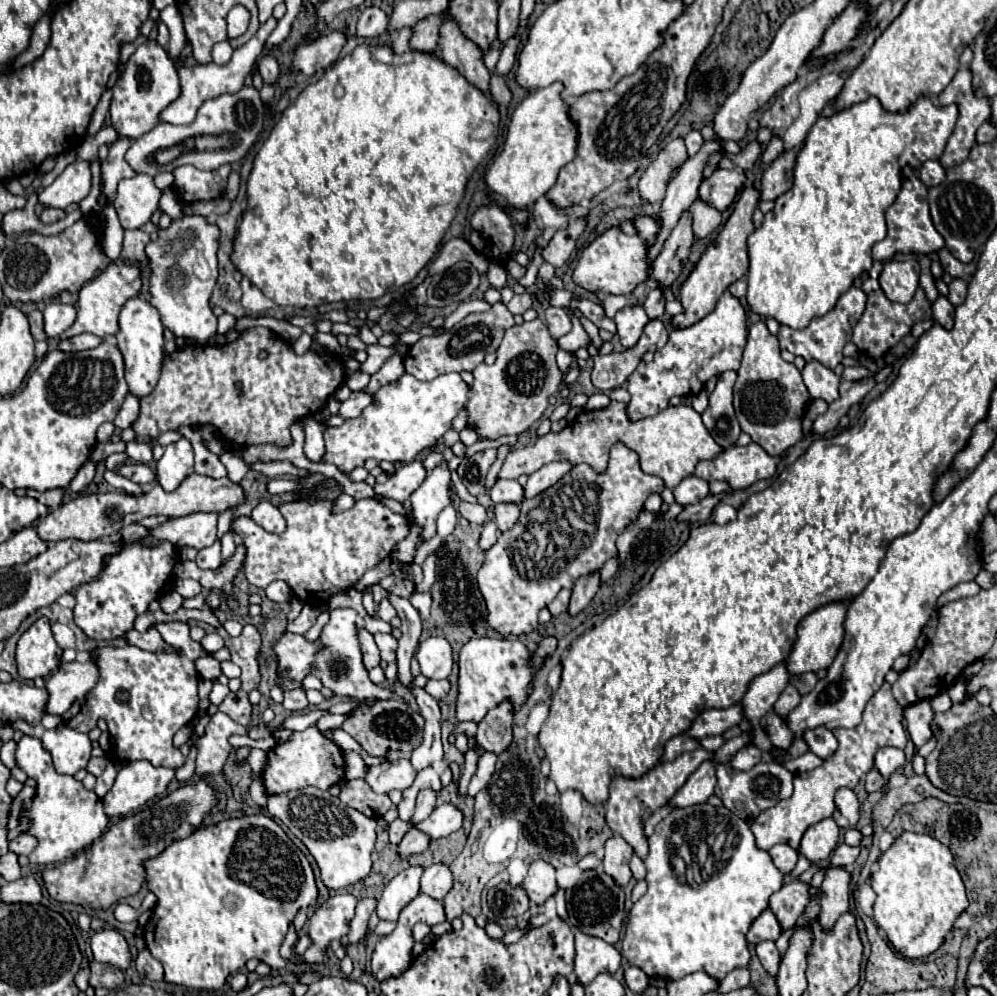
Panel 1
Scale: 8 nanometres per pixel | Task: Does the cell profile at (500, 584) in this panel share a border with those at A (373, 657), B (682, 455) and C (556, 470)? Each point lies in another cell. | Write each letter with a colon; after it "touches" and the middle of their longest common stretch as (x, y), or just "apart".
A: apart
B: touches (610, 456)
C: touches (549, 486)

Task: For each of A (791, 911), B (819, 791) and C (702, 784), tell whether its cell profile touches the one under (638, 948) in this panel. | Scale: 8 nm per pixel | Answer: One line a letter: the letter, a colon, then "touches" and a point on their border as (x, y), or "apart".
A: touches (774, 893)
B: touches (754, 839)
C: touches (690, 805)

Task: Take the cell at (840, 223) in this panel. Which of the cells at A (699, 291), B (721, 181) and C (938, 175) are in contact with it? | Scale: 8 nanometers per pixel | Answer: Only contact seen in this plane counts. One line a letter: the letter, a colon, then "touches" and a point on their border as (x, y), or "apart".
A: touches (748, 253)
B: apart
C: touches (927, 159)

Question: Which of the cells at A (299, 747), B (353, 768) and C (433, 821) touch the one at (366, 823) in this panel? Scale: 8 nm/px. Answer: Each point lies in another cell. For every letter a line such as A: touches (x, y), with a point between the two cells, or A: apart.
A: touches (299, 789)
B: apart
C: apart

